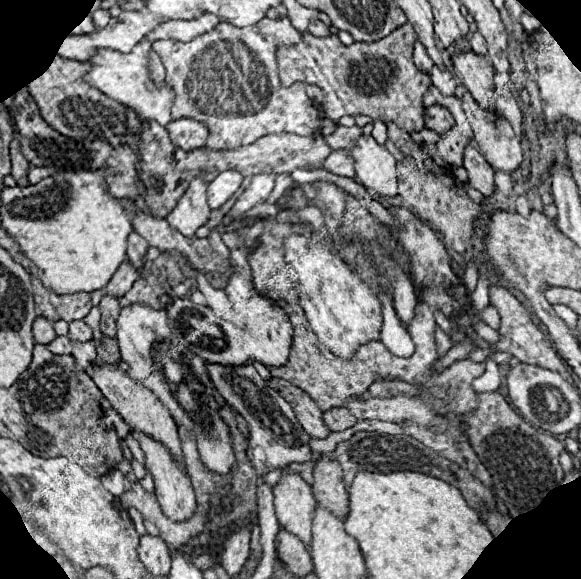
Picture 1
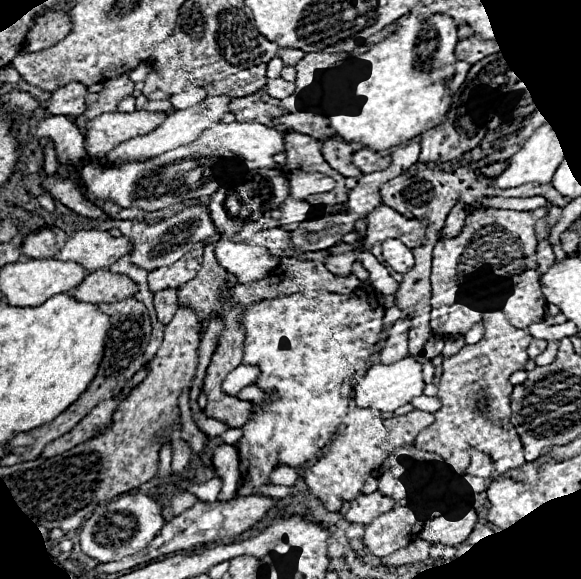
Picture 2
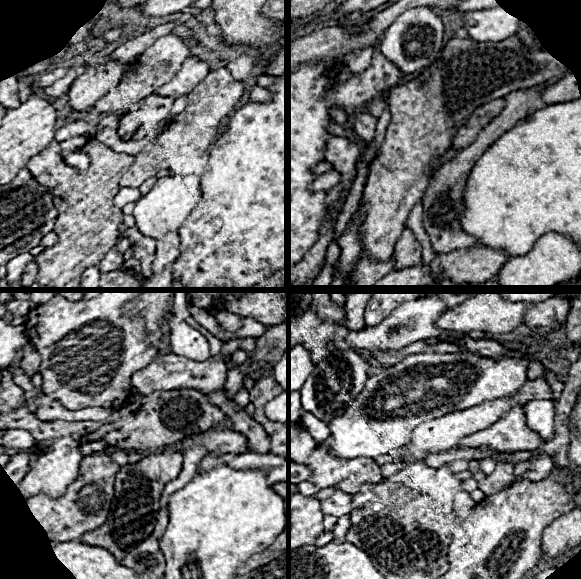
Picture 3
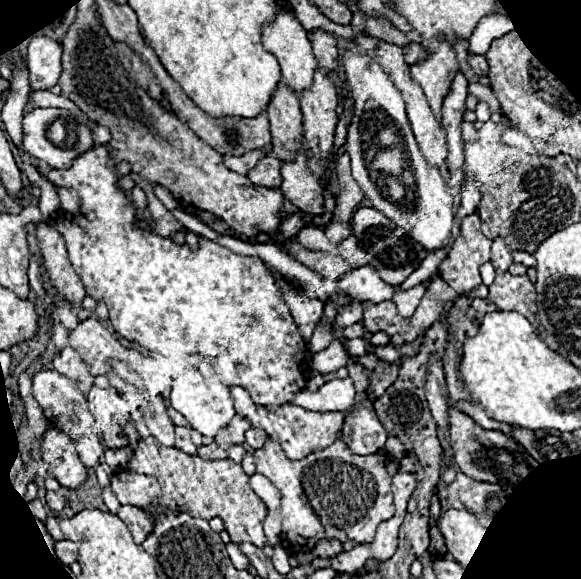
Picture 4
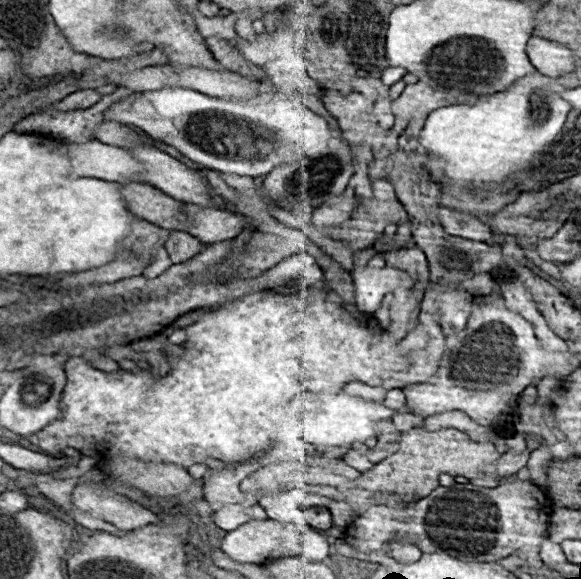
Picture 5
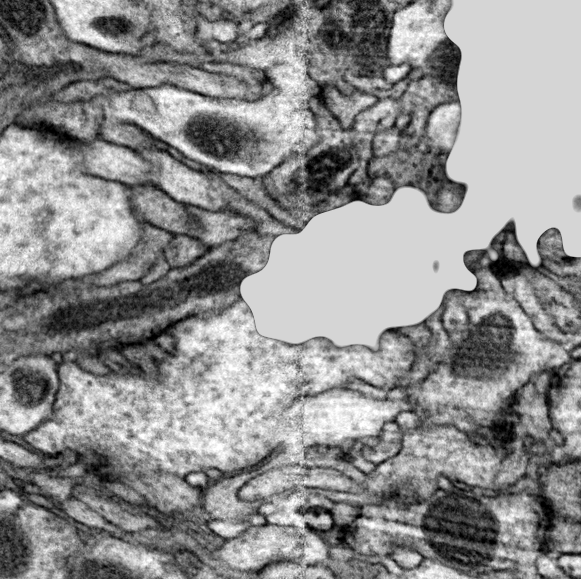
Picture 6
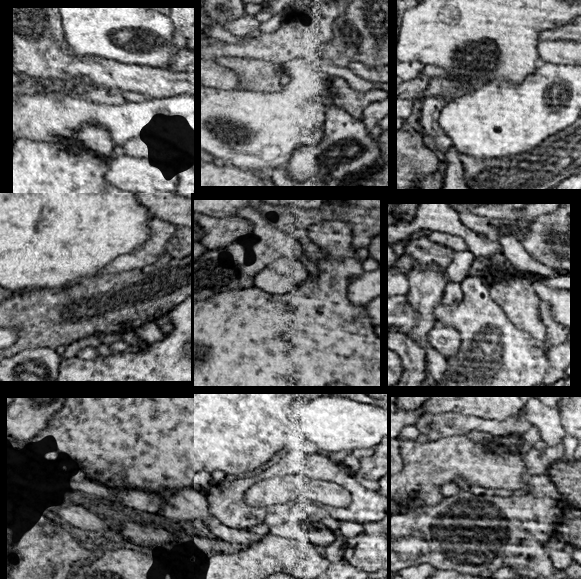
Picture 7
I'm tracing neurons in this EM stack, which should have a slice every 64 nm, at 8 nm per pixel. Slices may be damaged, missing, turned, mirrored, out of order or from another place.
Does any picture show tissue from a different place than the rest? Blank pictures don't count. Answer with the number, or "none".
none

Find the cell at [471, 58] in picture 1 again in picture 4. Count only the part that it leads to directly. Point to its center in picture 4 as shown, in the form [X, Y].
[60, 457]

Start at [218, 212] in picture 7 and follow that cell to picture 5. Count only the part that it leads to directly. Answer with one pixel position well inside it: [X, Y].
[158, 169]

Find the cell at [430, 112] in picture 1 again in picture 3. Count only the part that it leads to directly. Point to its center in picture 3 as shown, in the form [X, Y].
[127, 125]

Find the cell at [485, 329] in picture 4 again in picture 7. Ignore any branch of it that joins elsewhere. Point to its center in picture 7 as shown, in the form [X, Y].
[498, 121]

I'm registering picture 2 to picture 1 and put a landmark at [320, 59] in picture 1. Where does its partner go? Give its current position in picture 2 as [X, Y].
[503, 347]

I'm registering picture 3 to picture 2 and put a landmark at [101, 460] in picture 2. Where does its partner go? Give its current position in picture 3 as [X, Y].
[443, 101]

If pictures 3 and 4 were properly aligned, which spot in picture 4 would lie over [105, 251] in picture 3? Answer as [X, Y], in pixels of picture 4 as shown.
[235, 468]

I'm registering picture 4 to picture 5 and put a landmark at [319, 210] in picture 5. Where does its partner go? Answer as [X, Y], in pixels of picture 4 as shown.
[373, 270]

